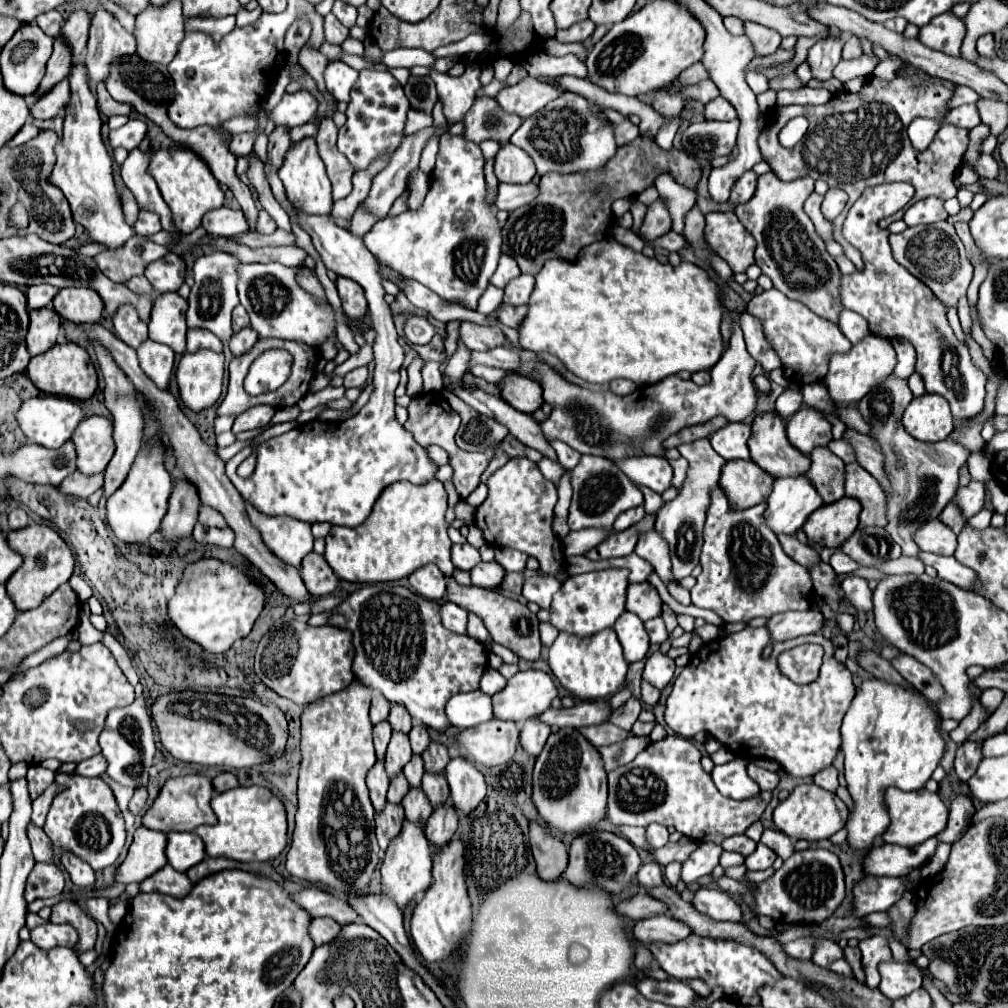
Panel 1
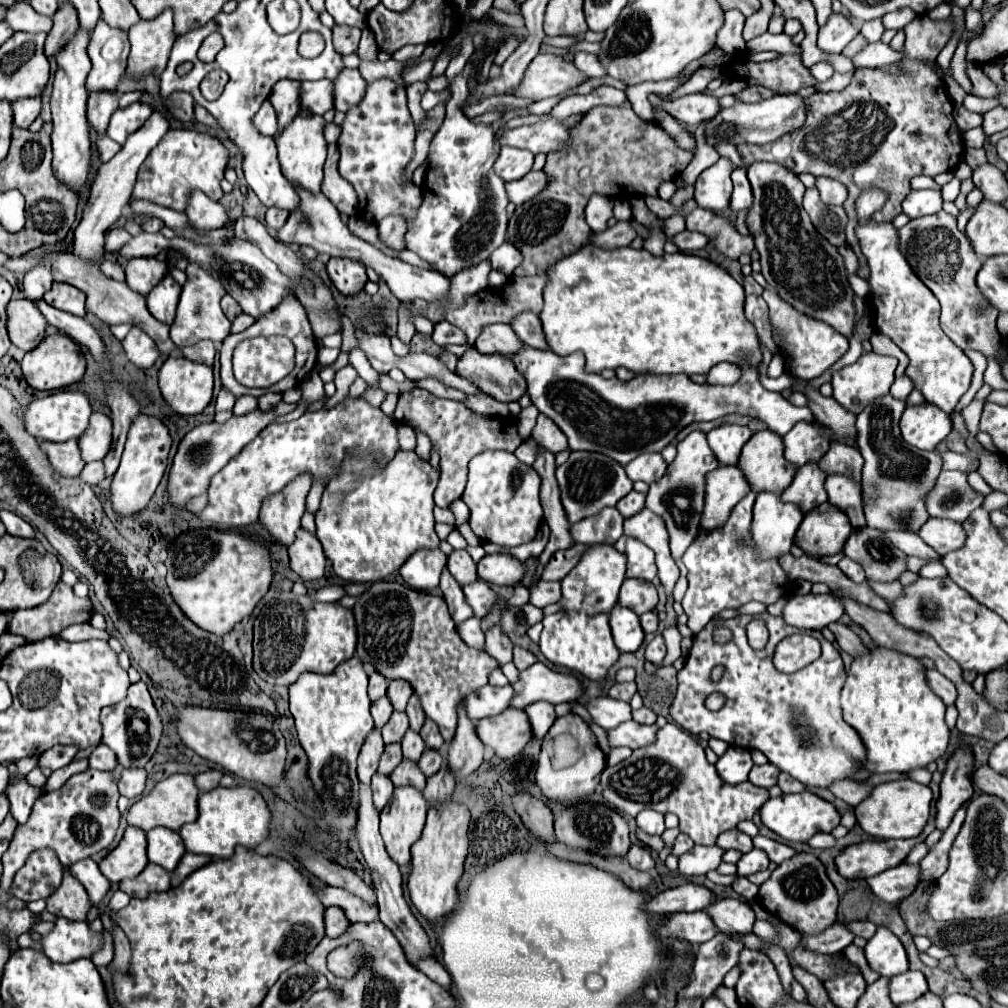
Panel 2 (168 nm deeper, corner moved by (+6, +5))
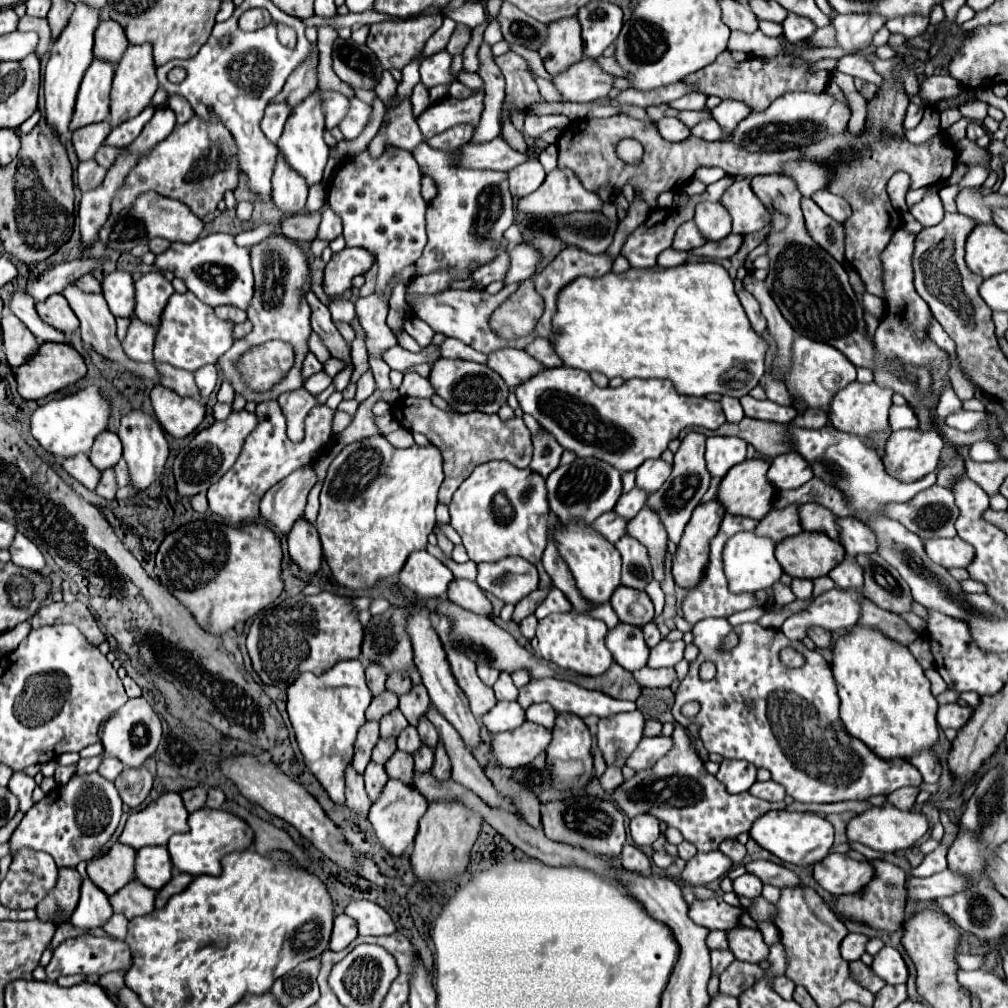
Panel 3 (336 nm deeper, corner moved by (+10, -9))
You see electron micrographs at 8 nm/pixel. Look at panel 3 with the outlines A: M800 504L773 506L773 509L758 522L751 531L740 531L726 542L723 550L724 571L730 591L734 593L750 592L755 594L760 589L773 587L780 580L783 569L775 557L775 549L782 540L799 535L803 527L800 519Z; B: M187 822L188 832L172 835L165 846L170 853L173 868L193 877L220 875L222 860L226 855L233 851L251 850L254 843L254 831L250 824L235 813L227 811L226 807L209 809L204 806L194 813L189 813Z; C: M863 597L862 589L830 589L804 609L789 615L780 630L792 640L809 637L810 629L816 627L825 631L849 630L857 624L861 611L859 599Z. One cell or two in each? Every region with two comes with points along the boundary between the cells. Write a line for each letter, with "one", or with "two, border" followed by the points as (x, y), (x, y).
A: two, border (752, 530), (759, 535), (768, 536), (776, 544)
B: one
C: one

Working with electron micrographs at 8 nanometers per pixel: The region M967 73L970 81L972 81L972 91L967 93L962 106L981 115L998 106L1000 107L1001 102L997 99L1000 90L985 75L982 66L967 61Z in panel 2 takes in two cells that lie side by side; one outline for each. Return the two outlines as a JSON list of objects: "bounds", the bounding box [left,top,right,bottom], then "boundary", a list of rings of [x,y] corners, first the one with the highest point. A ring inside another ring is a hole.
[{"bounds":[967,61,1000,98],"boundary":[[[967,61],[967,75],[972,81],[972,95],[981,98],[997,97],[1000,90],[990,78],[985,75],[982,66],[974,64],[972,61]]]},{"bounds":[962,93,1001,115],"boundary":[[[967,93],[962,106],[970,111],[973,111],[973,113],[975,112],[983,115],[984,113],[991,111],[991,109],[998,106],[1000,107],[1001,102],[997,99],[997,97],[981,98],[972,95],[972,93]]]}]

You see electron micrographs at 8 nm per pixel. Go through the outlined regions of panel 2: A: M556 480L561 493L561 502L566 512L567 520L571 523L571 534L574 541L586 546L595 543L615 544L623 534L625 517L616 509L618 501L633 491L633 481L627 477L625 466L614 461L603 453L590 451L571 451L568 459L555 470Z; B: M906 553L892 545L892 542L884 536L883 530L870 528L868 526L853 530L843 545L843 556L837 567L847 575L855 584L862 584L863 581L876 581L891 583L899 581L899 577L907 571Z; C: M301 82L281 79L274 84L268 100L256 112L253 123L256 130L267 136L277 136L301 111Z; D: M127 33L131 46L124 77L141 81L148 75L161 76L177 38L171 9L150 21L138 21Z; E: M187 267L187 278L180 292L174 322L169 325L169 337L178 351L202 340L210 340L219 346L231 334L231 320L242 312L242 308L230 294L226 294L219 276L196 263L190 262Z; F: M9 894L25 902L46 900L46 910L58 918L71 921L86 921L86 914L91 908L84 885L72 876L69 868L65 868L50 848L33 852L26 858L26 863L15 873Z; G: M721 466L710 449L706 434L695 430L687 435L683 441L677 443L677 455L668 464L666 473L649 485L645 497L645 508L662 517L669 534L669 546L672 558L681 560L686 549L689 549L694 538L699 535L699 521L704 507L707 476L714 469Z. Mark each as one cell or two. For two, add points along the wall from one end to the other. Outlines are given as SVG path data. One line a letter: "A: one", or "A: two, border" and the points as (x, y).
A: two, border (614, 506), (605, 507), (571, 524)
B: two, border (843, 556), (847, 556), (855, 561), (863, 569), (867, 580)
C: two, border (268, 99), (276, 114), (278, 131)
D: one
E: two, border (225, 293), (221, 297), (219, 305), (230, 320)
F: two, border (65, 868), (60, 883), (47, 899)
G: one

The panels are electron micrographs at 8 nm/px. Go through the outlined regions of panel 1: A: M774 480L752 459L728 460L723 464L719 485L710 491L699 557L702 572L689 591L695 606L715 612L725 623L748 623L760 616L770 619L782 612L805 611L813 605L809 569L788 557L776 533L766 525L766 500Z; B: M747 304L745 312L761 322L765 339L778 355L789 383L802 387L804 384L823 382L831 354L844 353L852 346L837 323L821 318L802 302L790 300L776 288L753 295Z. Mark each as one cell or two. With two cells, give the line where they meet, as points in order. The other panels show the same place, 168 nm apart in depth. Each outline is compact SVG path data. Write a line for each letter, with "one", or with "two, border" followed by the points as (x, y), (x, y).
A: two, border (719, 485), (733, 508), (744, 508), (761, 502), (765, 503)
B: one

